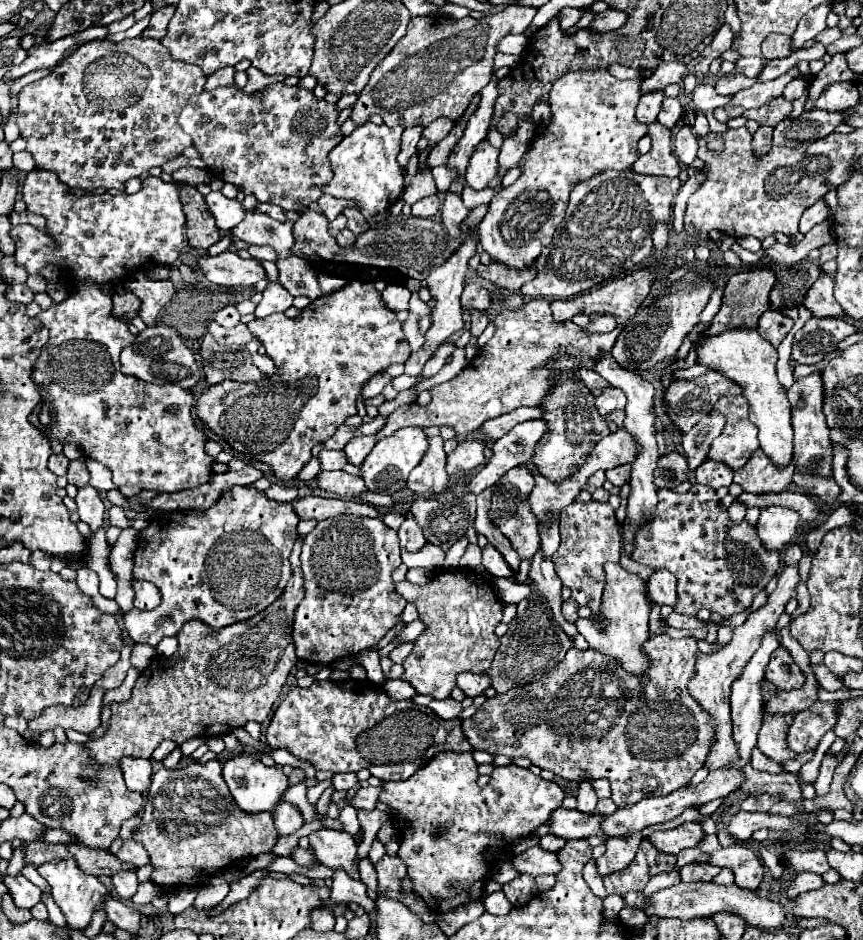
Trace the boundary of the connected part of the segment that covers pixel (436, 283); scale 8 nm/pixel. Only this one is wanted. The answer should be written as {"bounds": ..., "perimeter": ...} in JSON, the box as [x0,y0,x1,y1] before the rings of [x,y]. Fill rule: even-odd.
{"bounds":[406,206,486,376],"perimeter":[[[478,206],[470,212],[470,216],[466,218],[468,226],[470,226],[470,238],[464,240],[464,246],[462,250],[458,250],[458,254],[454,254],[454,258],[450,258],[450,262],[446,262],[444,266],[438,266],[434,270],[430,270],[428,278],[426,278],[426,284],[428,284],[428,290],[432,294],[432,298],[436,300],[436,306],[432,308],[432,326],[430,330],[426,332],[426,344],[422,346],[422,350],[418,352],[412,352],[408,362],[406,362],[406,374],[410,376],[418,376],[426,364],[426,360],[432,356],[432,352],[446,340],[450,338],[454,332],[458,332],[464,322],[462,322],[462,306],[460,306],[460,294],[462,294],[462,288],[464,288],[464,276],[466,276],[466,270],[468,270],[468,260],[476,254],[476,242],[478,238],[474,236],[474,226],[478,226],[478,222],[482,220],[482,216],[486,214],[486,206]]]}

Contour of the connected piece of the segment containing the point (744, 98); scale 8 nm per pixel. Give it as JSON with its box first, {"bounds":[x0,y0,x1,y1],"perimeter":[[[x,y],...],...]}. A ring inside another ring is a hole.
{"bounds":[714,66,800,122],"perimeter":[[[794,66],[792,70],[788,70],[786,74],[774,78],[774,80],[768,80],[768,82],[756,82],[754,86],[750,86],[750,88],[746,88],[746,90],[740,90],[738,94],[732,96],[730,104],[726,104],[726,106],[714,110],[716,120],[720,120],[720,122],[728,122],[730,118],[742,116],[742,112],[748,110],[748,108],[760,108],[760,106],[768,104],[772,98],[782,96],[784,86],[786,86],[790,80],[798,78],[798,76],[800,76],[800,74],[798,74],[798,68]]]}

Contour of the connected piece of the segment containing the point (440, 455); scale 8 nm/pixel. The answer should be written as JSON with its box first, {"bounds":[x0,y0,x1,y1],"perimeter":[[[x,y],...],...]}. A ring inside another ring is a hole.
{"bounds":[406,436,448,498],"perimeter":[[[442,436],[428,438],[428,450],[422,456],[422,462],[410,472],[410,478],[406,480],[408,488],[422,498],[422,494],[442,494],[448,486],[448,474],[446,474],[446,452],[442,448],[444,440]]]}

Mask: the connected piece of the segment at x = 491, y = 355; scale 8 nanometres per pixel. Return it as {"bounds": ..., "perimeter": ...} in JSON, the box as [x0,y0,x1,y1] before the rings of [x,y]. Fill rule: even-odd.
{"bounds":[376,298,622,440],"perimeter":[[[538,298],[526,302],[518,310],[502,310],[494,318],[494,326],[494,336],[480,348],[478,358],[474,358],[456,378],[430,390],[432,402],[428,406],[422,408],[412,402],[396,408],[376,438],[382,440],[406,426],[426,428],[444,424],[454,426],[460,438],[474,438],[482,422],[510,414],[520,406],[538,406],[556,374],[574,372],[578,366],[592,370],[594,358],[598,358],[602,350],[610,350],[622,330],[622,326],[618,326],[608,334],[588,336],[572,320],[556,322],[550,312],[550,302]]]}

